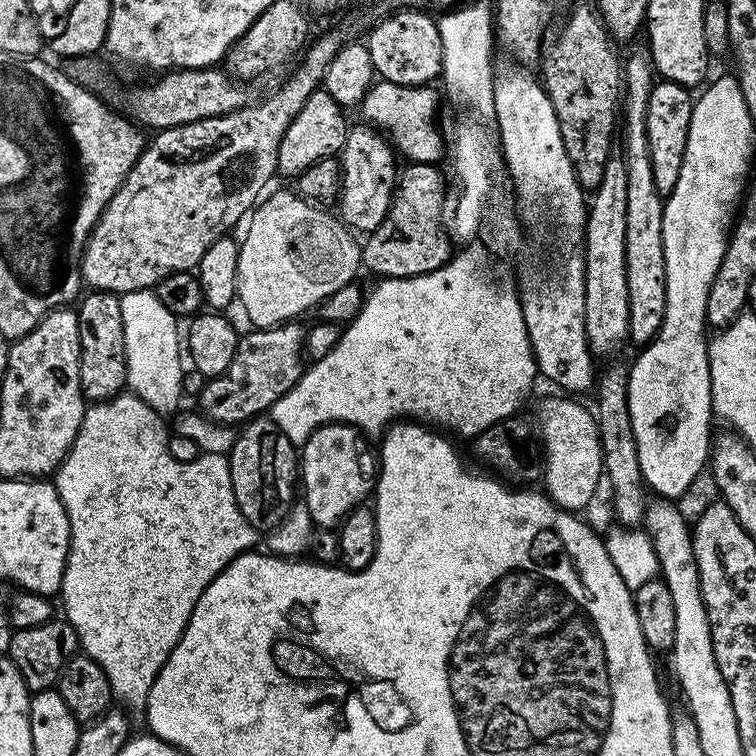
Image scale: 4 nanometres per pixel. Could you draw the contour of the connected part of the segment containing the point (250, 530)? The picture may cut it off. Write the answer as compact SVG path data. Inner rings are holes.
M121 394L109 400L93 403L84 413L84 421L74 438L68 457L60 463L60 467L54 473L54 483L62 506L68 515L72 539L68 547L68 561L62 578L62 586L58 593L59 599L64 599L63 619L67 620L68 625L76 631L79 651L83 655L94 658L94 662L98 662L98 666L106 670L106 678L110 682L113 697L131 715L133 712L134 715L140 717L145 715L150 686L154 686L154 678L162 670L166 658L170 658L174 646L178 646L190 622L190 614L194 606L198 606L198 598L202 598L206 586L210 586L210 582L214 582L214 578L218 578L218 574L226 570L231 560L238 559L244 552L253 551L258 544L258 529L246 519L242 510L238 510L227 455L201 452L194 462L178 462L168 449L170 428L169 425L167 428L164 422L166 420L163 415L155 412L142 398L133 394Z

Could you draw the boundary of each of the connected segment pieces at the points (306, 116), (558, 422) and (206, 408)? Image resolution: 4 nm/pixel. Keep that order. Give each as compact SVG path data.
M317 90L306 98L302 110L294 114L294 122L286 126L286 134L282 134L282 142L278 142L278 162L276 171L282 177L295 178L302 174L314 162L322 162L322 158L336 156L342 150L342 146L348 137L350 122L344 118L345 109L340 107L330 94L323 90Z
M556 394L549 400L540 404L540 416L538 415L538 431L544 446L544 474L542 477L543 487L546 494L560 508L567 512L579 513L579 508L584 508L596 496L596 487L602 484L604 471L604 452L600 448L600 428L596 425L596 417L591 411L588 412L579 404L579 399L569 398L564 394Z
M285 322L276 324L272 328L253 327L252 332L244 332L240 337L238 346L234 350L234 359L230 366L222 374L211 377L200 388L198 397L200 397L200 406L198 412L205 420L212 420L216 424L226 424L229 426L240 426L245 422L267 413L282 394L286 394L299 380L300 375L304 372L305 365L300 364L304 353L305 329L299 328L299 323Z

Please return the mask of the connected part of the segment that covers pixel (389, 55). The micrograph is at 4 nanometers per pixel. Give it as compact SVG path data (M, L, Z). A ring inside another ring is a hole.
M401 10L393 12L385 20L379 20L366 33L366 43L370 50L370 62L374 66L376 76L380 80L389 80L398 86L419 88L433 83L432 79L439 77L444 71L444 50L442 48L442 34L438 34L437 17L427 16L424 12L408 12Z

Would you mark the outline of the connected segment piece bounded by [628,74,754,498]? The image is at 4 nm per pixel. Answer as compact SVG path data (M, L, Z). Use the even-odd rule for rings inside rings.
M732 74L714 80L699 93L701 96L695 97L686 138L686 154L682 158L682 174L678 174L678 182L674 190L667 193L664 202L662 242L666 270L666 310L662 326L656 337L643 345L641 352L644 353L630 364L628 374L630 422L636 435L638 466L644 475L645 485L651 491L653 488L655 495L660 498L677 498L676 496L682 495L699 478L700 471L703 468L705 471L710 460L708 431L712 428L714 413L712 379L708 365L710 340L707 335L704 337L708 322L706 302L710 298L710 286L714 286L718 266L722 266L722 258L728 249L728 237L738 212L738 201L746 191L750 180L748 171L752 168L754 121L750 118L750 110L746 110L740 84Z

